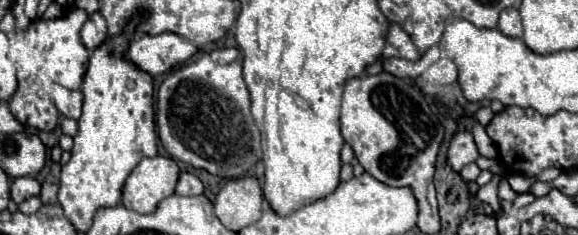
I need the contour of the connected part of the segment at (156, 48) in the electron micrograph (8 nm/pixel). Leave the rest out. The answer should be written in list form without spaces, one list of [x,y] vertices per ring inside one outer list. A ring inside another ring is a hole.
[[[141,34],[139,38],[133,38],[129,48],[125,50],[123,58],[131,60],[139,70],[159,76],[167,70],[183,64],[197,52],[197,46],[191,42],[185,42],[177,34]]]

